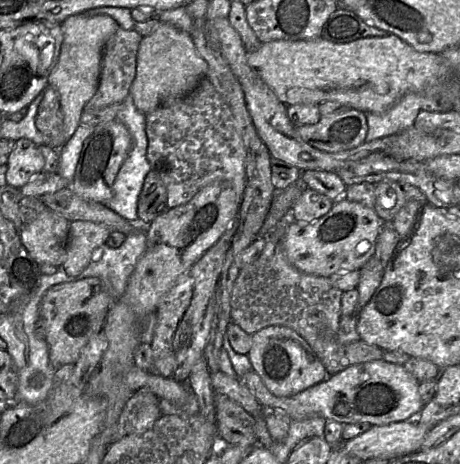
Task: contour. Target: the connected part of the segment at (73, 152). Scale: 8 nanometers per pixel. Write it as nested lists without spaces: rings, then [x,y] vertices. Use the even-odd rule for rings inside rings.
[[[80,124],[73,136],[62,146],[61,159],[58,161],[57,170],[59,174],[71,184],[80,154],[85,141],[94,132],[95,127]]]

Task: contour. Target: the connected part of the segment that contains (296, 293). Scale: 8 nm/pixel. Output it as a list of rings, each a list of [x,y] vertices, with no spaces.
[[[290,217],[266,237],[267,243],[260,257],[241,269],[232,291],[232,321],[252,335],[268,326],[291,328],[308,342],[328,375],[351,365],[382,360],[383,350],[377,346],[361,340],[347,345],[338,341],[343,291],[336,288],[329,277],[304,273],[289,262],[282,239],[292,220],[295,221]]]

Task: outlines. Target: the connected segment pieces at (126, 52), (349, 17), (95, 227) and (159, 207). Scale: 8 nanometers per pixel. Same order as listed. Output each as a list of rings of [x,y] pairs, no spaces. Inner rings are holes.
[[[119,28],[105,43],[102,52],[99,83],[94,96],[87,102],[84,112],[122,103],[130,93],[137,72],[137,54],[143,37],[134,29]]]
[[[338,8],[331,14],[322,30],[322,37],[337,42],[346,43],[359,38],[386,36],[388,33],[362,20],[353,11]]]
[[[90,221],[70,224],[67,257],[62,265],[70,275],[77,275],[91,261],[94,250],[106,243],[111,227]]]
[[[151,169],[145,178],[138,199],[139,218],[150,223],[169,209],[167,189],[160,176]]]

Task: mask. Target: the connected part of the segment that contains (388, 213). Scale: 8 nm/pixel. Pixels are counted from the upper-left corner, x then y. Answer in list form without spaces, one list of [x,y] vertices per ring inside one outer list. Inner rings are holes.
[[[391,180],[376,184],[374,209],[384,222],[391,222],[398,211],[409,201],[428,204],[425,194],[414,185]]]

